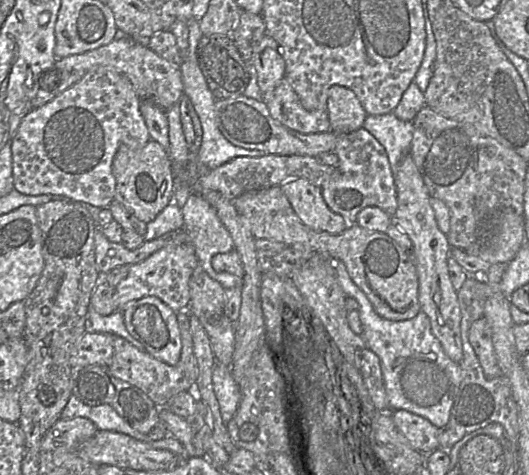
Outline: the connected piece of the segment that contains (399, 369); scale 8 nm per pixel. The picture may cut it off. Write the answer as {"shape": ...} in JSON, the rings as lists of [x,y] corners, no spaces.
{"shape":[[[335,258],[331,260],[343,291],[359,304],[363,328],[360,336],[366,347],[380,359],[389,408],[407,410],[444,429],[449,422],[456,393],[462,382],[462,368],[444,352],[440,341],[431,331],[429,317],[422,310],[409,320],[394,321],[380,317],[366,294],[351,279],[344,263]]]}

